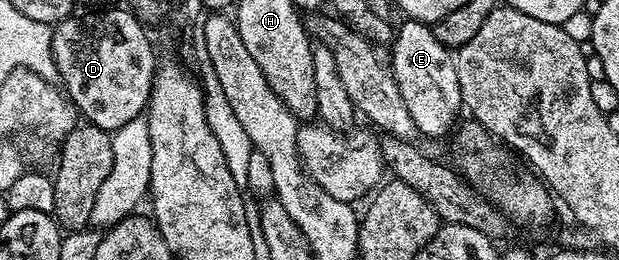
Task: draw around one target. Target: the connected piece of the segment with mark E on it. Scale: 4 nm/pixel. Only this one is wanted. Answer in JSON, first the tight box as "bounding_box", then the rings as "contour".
{"bounding_box":[389,19,463,138],"contour":[[[406,19],[400,23],[392,40],[389,62],[398,89],[413,117],[420,135],[431,138],[448,134],[458,123],[459,112],[463,110],[460,82],[457,78],[456,64],[452,51],[438,42],[434,29],[419,20]]]}

